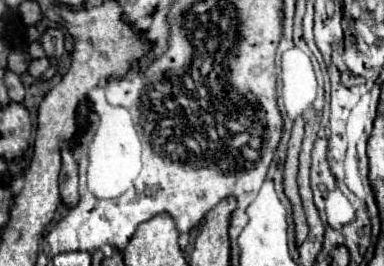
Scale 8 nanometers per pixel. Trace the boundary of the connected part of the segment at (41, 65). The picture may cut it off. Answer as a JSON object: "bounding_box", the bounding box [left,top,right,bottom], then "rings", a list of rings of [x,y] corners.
{"bounding_box":[28,57,50,78],"rings":[[[46,57],[34,59],[28,69],[28,73],[35,78],[39,78],[49,68],[50,65],[50,59]]]}

